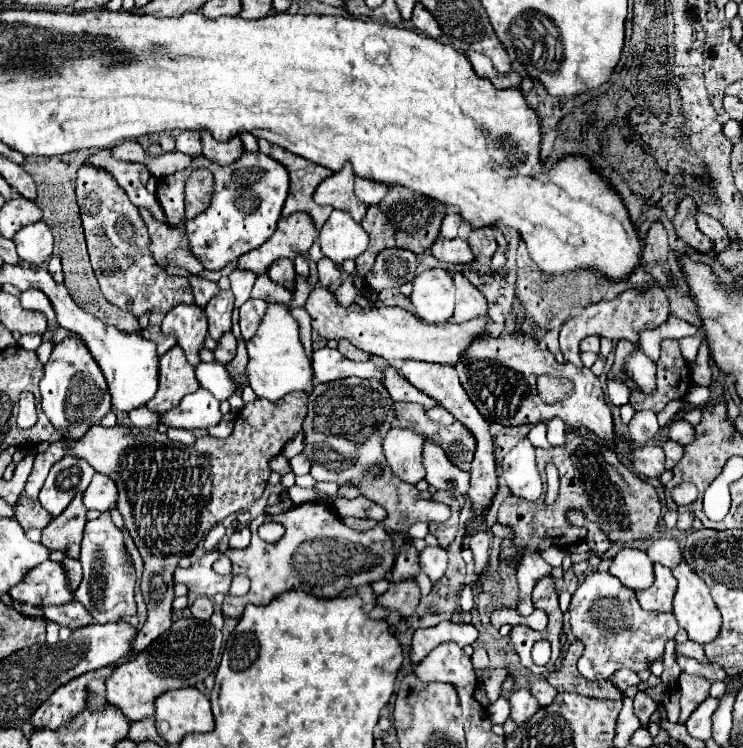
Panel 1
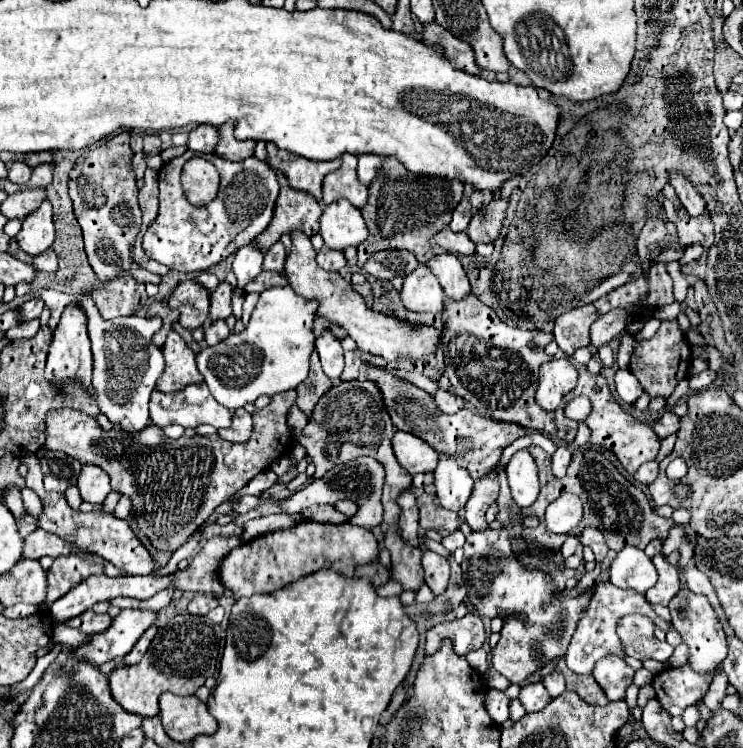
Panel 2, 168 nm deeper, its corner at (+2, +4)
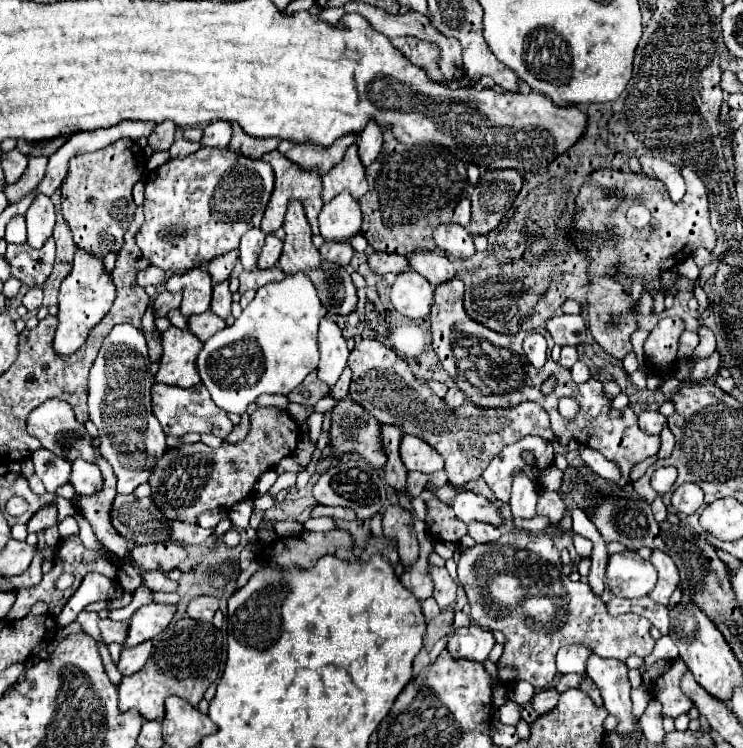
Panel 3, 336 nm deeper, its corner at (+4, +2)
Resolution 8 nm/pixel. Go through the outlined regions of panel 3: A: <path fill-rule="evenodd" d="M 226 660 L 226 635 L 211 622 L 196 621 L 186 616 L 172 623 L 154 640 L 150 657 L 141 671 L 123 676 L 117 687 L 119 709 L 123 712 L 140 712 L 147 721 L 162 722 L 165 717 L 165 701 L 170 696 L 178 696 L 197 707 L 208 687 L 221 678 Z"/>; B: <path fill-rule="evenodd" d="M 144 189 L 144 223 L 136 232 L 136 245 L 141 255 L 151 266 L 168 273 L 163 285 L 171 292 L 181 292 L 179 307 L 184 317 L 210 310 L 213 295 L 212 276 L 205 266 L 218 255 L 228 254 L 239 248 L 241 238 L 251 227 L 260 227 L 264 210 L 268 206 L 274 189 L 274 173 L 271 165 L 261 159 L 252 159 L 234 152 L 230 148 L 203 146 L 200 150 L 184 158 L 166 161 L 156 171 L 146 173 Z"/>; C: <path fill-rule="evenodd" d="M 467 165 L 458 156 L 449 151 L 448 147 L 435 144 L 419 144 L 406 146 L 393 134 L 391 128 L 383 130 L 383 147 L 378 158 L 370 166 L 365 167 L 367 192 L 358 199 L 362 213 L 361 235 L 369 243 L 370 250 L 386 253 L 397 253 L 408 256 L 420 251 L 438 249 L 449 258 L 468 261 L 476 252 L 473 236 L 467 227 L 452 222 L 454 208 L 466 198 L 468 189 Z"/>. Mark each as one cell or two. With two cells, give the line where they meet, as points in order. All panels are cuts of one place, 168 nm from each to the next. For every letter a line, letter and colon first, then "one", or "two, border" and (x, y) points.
A: one
B: two, border (204, 268), (195, 267), (168, 275)
C: two, border (451, 222), (441, 223), (432, 232), (436, 248)

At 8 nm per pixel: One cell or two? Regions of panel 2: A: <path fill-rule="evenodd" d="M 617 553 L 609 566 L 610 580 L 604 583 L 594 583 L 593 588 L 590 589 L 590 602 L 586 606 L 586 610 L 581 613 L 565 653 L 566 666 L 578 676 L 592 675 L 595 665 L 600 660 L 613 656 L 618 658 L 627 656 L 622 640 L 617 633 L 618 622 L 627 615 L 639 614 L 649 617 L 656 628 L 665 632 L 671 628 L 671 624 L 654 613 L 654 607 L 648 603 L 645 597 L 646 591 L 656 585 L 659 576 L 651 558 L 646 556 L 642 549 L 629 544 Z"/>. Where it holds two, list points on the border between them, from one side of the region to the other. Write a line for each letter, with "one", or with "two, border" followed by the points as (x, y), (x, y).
A: two, border (609, 581), (621, 588), (633, 588), (644, 594)

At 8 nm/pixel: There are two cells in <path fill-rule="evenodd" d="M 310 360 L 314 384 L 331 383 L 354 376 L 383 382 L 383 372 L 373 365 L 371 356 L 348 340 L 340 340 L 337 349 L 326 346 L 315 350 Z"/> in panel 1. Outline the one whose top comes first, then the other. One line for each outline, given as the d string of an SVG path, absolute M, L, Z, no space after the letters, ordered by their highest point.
M340 340L337 348L344 357L351 361L365 362L371 360L371 356L368 353L365 353L358 347L354 347L348 340Z
M321 347L310 358L313 367L314 384L331 383L348 377L379 379L383 382L383 372L373 361L355 362L344 357L337 349Z

